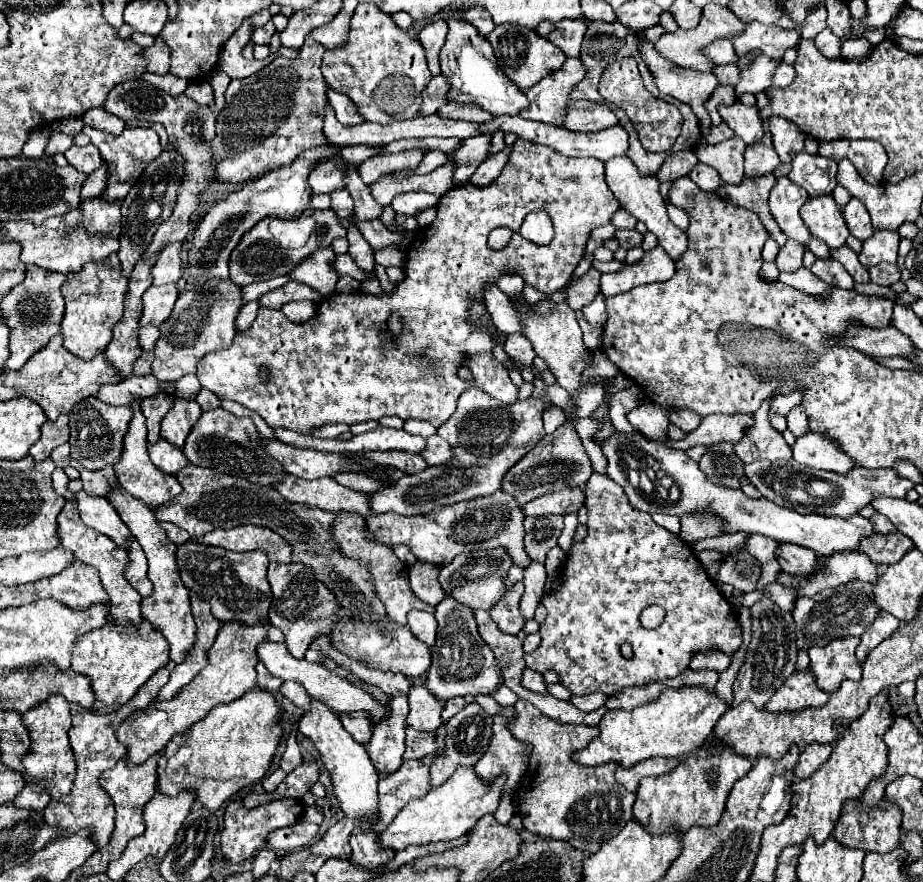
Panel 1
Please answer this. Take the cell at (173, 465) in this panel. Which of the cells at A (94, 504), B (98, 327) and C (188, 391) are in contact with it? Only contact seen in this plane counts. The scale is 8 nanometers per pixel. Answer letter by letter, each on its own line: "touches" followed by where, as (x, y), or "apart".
A: apart
B: apart
C: apart

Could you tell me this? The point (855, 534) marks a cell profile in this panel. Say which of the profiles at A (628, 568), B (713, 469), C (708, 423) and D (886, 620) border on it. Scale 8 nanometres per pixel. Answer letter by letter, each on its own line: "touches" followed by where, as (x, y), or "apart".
A: touches (626, 495)
B: touches (714, 481)
C: touches (674, 447)
D: apart

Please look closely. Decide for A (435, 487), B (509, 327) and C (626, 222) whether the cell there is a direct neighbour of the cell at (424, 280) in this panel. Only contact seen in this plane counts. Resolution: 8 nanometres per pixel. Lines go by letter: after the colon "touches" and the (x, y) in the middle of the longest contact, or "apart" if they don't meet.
A: touches (484, 392)
B: touches (485, 288)
C: touches (614, 213)

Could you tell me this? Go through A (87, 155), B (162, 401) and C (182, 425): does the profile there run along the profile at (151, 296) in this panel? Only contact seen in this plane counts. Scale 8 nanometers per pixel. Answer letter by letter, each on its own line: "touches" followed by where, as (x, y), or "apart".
A: apart
B: apart
C: apart

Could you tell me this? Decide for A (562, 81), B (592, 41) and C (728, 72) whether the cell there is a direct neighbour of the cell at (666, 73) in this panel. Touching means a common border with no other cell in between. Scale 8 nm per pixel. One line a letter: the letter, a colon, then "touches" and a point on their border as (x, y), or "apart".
A: apart
B: touches (648, 69)
C: touches (716, 77)

